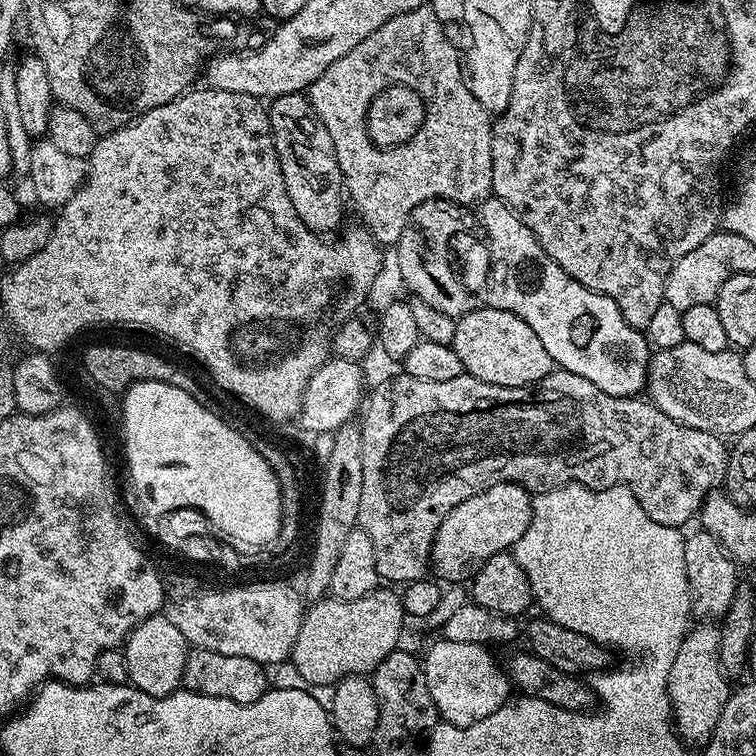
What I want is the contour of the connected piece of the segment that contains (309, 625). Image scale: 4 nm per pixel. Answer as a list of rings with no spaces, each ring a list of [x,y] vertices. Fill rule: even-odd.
[[[377,590],[368,596],[357,600],[338,600],[325,598],[315,601],[305,611],[304,621],[298,630],[298,638],[292,647],[290,663],[298,666],[298,674],[302,674],[305,685],[331,684],[347,676],[362,676],[375,672],[378,665],[385,660],[390,653],[401,647],[400,635],[404,632],[404,620],[406,613],[404,601],[399,595],[392,592]]]

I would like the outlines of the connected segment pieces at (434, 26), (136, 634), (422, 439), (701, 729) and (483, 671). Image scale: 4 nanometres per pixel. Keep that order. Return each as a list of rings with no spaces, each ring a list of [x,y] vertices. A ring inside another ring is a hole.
[[[430,6],[423,8],[415,8],[409,12],[398,14],[394,18],[390,18],[390,22],[382,22],[382,26],[378,26],[378,30],[374,30],[374,34],[370,34],[370,38],[362,38],[362,42],[358,42],[358,46],[354,46],[354,50],[350,50],[350,54],[346,54],[342,58],[338,58],[338,62],[334,62],[327,70],[318,77],[306,90],[308,100],[312,103],[312,108],[316,112],[316,116],[322,122],[322,126],[326,126],[326,130],[330,130],[330,142],[334,142],[334,154],[338,154],[338,166],[344,175],[344,186],[346,189],[347,199],[356,207],[356,212],[360,215],[359,220],[381,246],[394,246],[402,238],[402,234],[408,225],[408,217],[418,206],[422,206],[422,202],[427,200],[452,200],[456,204],[465,206],[479,205],[481,200],[487,200],[493,195],[492,179],[494,178],[494,162],[492,161],[492,126],[493,117],[482,106],[482,102],[478,102],[478,98],[474,98],[474,94],[470,94],[468,89],[468,81],[466,79],[465,69],[462,67],[462,56],[456,53],[454,45],[448,41],[448,36],[444,33],[445,25],[434,14],[434,10]],[[392,84],[405,84],[415,90],[424,100],[424,121],[418,130],[418,134],[414,134],[414,138],[410,138],[404,144],[395,144],[393,148],[382,148],[380,145],[372,141],[368,133],[368,107],[372,99],[382,90],[386,90]]]
[[[157,614],[142,621],[124,641],[122,651],[133,688],[151,696],[170,696],[183,685],[190,645],[171,617]]]
[[[553,370],[548,377],[542,378],[541,381],[517,388],[491,385],[490,382],[480,381],[467,374],[458,378],[450,378],[447,382],[422,382],[422,378],[414,378],[407,374],[399,375],[382,381],[373,392],[371,389],[362,408],[364,420],[359,421],[362,434],[362,502],[358,502],[358,514],[360,515],[358,524],[370,538],[370,543],[374,545],[374,558],[381,581],[393,580],[397,586],[410,584],[413,580],[423,580],[429,575],[432,544],[436,540],[436,531],[442,526],[442,520],[446,518],[446,514],[450,514],[450,510],[454,510],[454,506],[458,506],[458,502],[466,502],[466,498],[486,490],[490,486],[520,484],[523,488],[528,489],[529,493],[539,494],[560,488],[564,484],[584,484],[588,488],[612,488],[616,484],[623,484],[625,488],[632,491],[634,498],[638,498],[642,510],[646,510],[646,514],[654,522],[658,522],[662,526],[680,528],[691,516],[693,519],[699,513],[705,498],[723,485],[724,475],[728,469],[730,448],[721,437],[706,430],[686,426],[682,422],[670,418],[670,414],[662,414],[662,410],[658,410],[651,399],[606,394],[602,390],[598,390],[598,386],[594,386],[594,382],[586,382],[586,378],[573,372]]]
[[[712,622],[689,627],[670,666],[668,697],[672,703],[672,719],[680,739],[689,746],[707,744],[730,695],[730,680],[720,668],[719,636],[720,629]]]
[[[443,638],[437,639],[437,644],[428,648],[428,653],[423,653],[422,663],[426,682],[430,686],[430,696],[434,698],[434,704],[439,719],[445,724],[453,724],[459,728],[470,726],[490,714],[494,714],[500,707],[508,703],[510,699],[510,681],[507,671],[491,656],[489,649],[482,644],[471,644],[470,642],[450,642]]]

